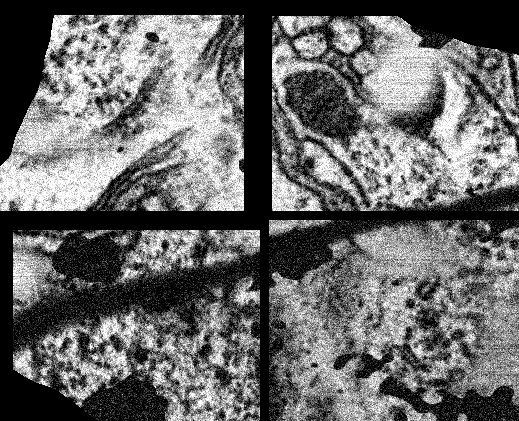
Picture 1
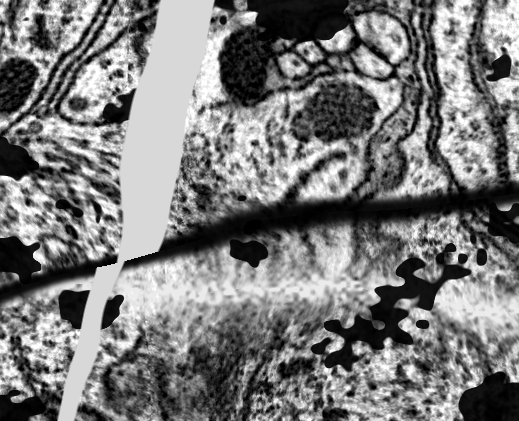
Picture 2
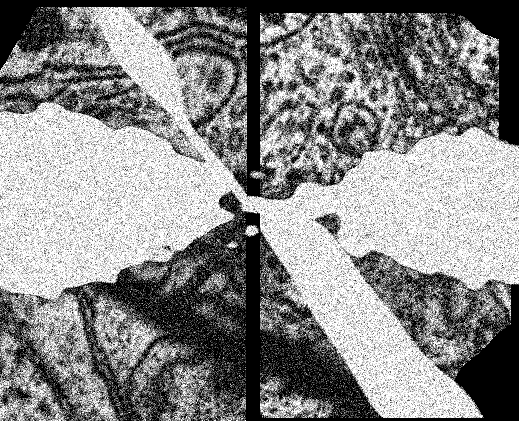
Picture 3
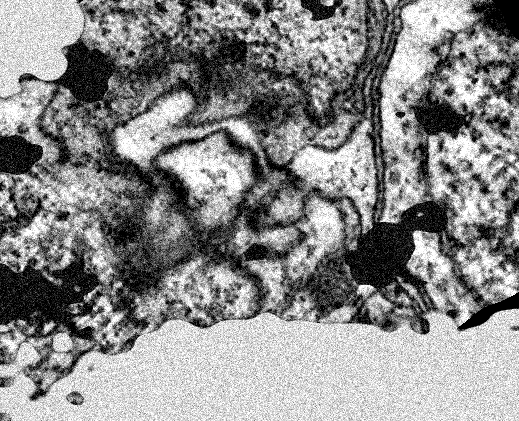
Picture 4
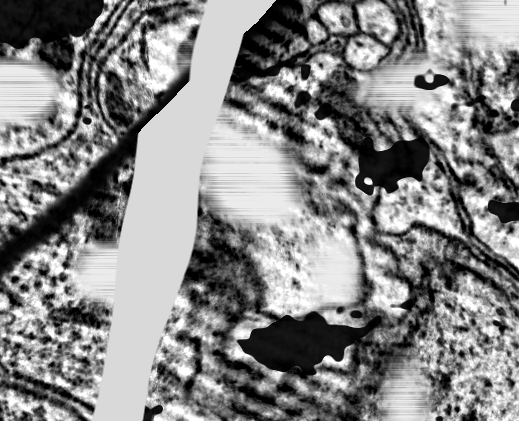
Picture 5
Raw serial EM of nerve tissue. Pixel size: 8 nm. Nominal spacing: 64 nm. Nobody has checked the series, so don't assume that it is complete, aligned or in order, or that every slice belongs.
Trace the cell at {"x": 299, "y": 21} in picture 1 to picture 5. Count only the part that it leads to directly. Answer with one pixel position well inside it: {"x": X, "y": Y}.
{"x": 374, "y": 18}

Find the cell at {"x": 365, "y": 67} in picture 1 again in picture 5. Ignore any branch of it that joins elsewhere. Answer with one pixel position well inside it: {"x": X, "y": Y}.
{"x": 314, "y": 32}

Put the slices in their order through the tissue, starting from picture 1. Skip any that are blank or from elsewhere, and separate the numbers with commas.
1, 2, 3, 4, 5

